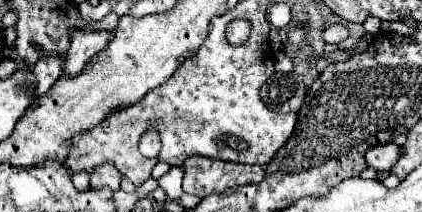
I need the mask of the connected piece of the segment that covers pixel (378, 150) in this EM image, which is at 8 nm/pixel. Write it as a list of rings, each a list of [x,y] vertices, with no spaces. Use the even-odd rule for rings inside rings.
[[[394,143],[376,145],[370,151],[366,151],[366,163],[376,171],[390,171],[392,165],[398,161],[398,151],[400,147]]]

